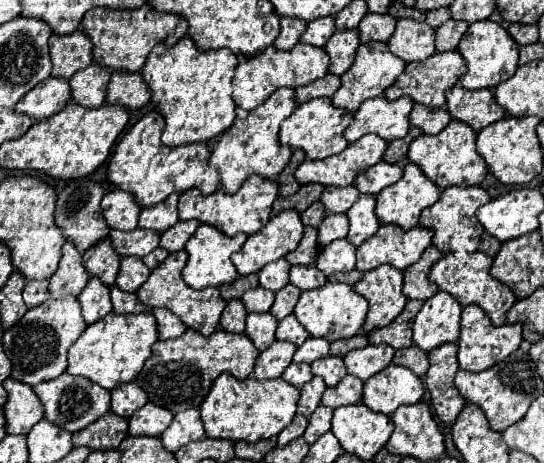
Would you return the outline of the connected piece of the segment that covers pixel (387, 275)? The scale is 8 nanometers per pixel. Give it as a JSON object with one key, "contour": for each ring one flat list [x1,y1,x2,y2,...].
{"contour":[[384,264,374,268,372,272,364,272,362,280,354,284,354,290,364,296,370,304,364,330,370,332,374,328,390,324,404,308,406,296,402,294,404,276,398,268]]}

